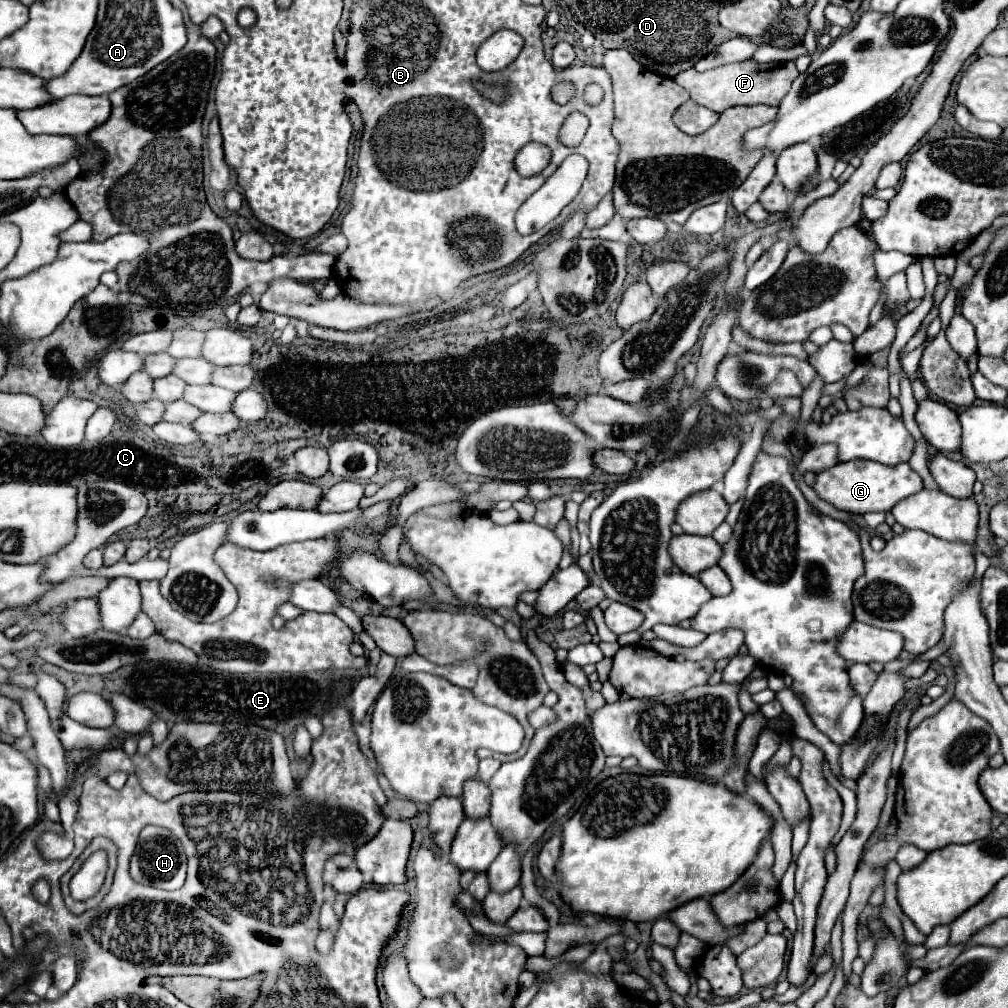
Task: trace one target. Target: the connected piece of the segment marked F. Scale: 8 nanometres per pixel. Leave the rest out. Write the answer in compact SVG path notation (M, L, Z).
M743 60L743 62L731 62L707 72L697 72L693 68L681 72L673 80L679 82L681 88L685 88L693 102L711 108L713 112L723 112L731 106L753 106L753 104L767 104L777 106L785 92L789 92L791 82L799 76L799 70L793 60L787 62L755 62L755 60Z

